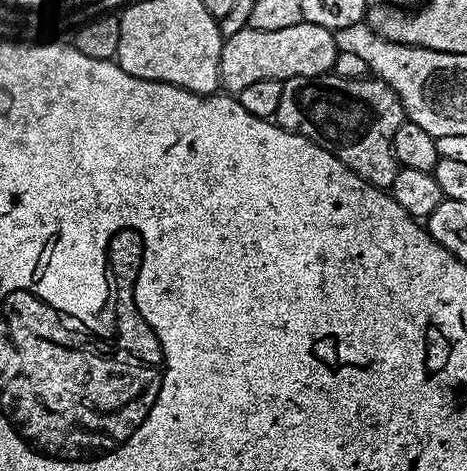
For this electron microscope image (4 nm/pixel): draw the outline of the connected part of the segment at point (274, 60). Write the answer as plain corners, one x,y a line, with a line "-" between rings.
301,22
294,26
286,26
286,30
273,32
252,32
252,56
243,56
236,52
237,41
225,39
220,50
219,83
224,84
229,93
239,94
246,86
250,86
253,78
271,76
281,82
291,80
293,76
322,76
338,57
336,39
333,29
323,28
317,24

